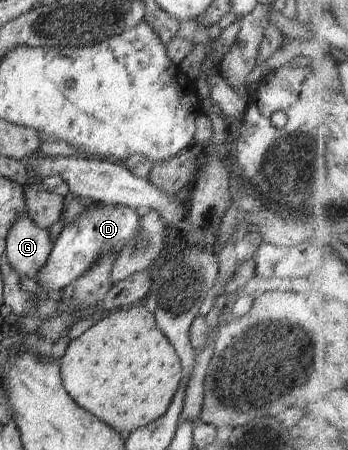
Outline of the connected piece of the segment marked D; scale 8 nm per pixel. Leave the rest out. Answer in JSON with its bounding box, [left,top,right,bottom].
[33,204,140,300]

